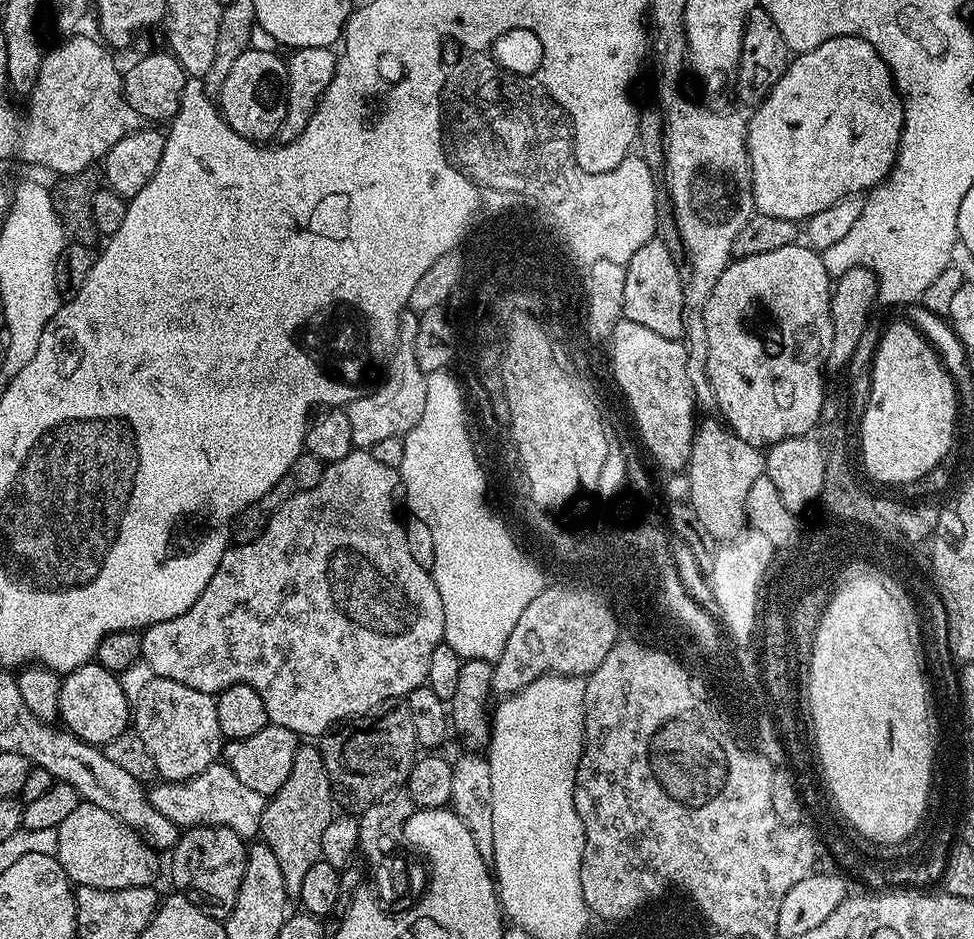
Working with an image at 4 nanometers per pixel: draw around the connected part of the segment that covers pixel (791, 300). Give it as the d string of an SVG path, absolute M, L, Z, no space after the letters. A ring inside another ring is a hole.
M804 242L790 246L782 246L782 250L770 250L767 254L754 254L750 258L736 258L718 278L714 290L704 307L704 325L706 326L706 342L708 343L708 373L710 386L714 386L714 398L718 398L719 415L742 442L750 442L750 446L764 450L769 446L782 442L786 438L807 436L815 433L816 423L824 412L824 376L830 346L832 345L832 323L830 322L830 302L832 301L833 281L830 279L823 255L817 249Z

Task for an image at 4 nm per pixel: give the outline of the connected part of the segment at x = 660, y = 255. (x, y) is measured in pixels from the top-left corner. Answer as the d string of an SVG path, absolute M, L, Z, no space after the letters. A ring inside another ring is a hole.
M660 238L647 240L624 265L626 284L622 286L623 319L638 322L638 326L647 326L654 334L662 334L662 338L680 340L684 335L684 281L682 268L676 265L677 257L667 249Z

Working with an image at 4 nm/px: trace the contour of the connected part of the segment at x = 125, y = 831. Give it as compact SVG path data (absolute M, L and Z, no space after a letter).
M81 801L57 828L58 850L56 858L72 883L77 887L94 886L96 889L129 889L130 886L151 887L160 872L159 853L149 847L140 835L120 820L119 817L106 810Z

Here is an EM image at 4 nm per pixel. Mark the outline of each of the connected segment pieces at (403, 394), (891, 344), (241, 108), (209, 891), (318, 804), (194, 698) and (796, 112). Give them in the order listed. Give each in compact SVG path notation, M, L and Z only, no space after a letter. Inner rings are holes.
M405 310L400 316L400 339L390 361L390 371L377 383L371 392L357 400L349 400L346 411L350 418L350 438L360 450L371 450L374 442L385 438L407 436L409 430L418 426L430 398L428 392L429 377L418 366L414 354L414 338L418 334L420 316L411 310Z
M911 322L904 324L892 324L888 329L884 328L879 333L879 344L876 347L876 355L872 359L872 389L869 390L868 403L863 408L864 416L859 425L864 430L864 454L859 459L867 468L872 468L873 476L882 478L904 478L909 482L920 480L925 472L938 466L952 451L952 435L956 432L956 420L958 421L958 403L956 388L952 382L950 373L944 368L944 364L937 355L935 348L928 343L927 338Z
M243 52L238 62L230 66L226 82L222 82L218 107L227 124L242 138L257 142L271 141L286 118L288 66L278 57L276 52Z
M197 824L180 833L180 841L171 849L172 884L179 895L185 896L207 916L223 921L238 902L238 886L246 874L249 845L245 837L234 834L226 826Z
M301 746L294 754L290 778L286 778L286 782L282 782L282 790L275 792L265 803L259 830L263 843L268 844L270 850L274 850L274 858L278 858L278 867L282 869L289 897L299 897L302 878L306 878L314 862L321 860L322 833L332 821L332 804L332 783L326 774L326 762L322 762L319 747Z
M161 676L155 677L142 690L142 698L134 701L134 730L154 757L156 775L161 781L189 780L202 774L202 770L221 759L226 743L218 726L216 696Z
M839 36L838 38L830 38L826 42L822 42L822 46L814 46L814 50L809 52L799 53L795 58L789 59L788 67L784 69L782 78L778 78L778 82L770 90L768 97L762 103L755 105L756 112L747 121L748 125L748 161L750 162L750 170L752 171L752 203L755 211L762 216L773 216L774 218L786 218L787 220L794 220L797 222L807 221L808 217L818 214L822 210L826 210L826 206L834 206L834 202L838 202L847 196L854 196L857 194L867 193L869 190L876 187L877 184L883 184L884 180L891 172L893 166L896 164L896 155L900 149L900 135L904 129L904 107L900 101L900 93L896 90L896 81L892 79L892 71L886 66L886 62L878 54L878 50L874 50L874 46L870 46L870 42L866 42L857 36Z

